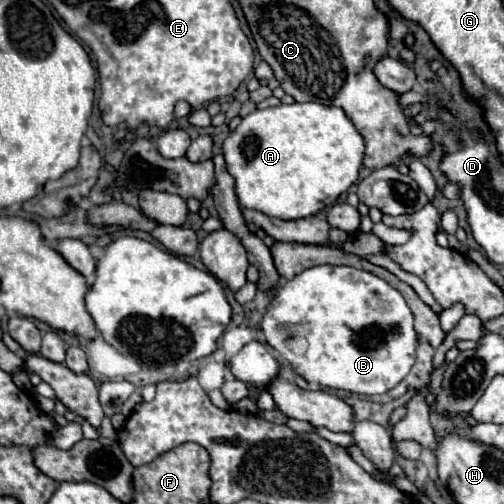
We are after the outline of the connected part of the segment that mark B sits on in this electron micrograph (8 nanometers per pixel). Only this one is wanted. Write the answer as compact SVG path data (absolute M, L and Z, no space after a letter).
M314 266L288 280L268 304L260 328L266 342L304 380L330 390L346 390L362 396L384 394L406 378L416 360L418 334L402 294L386 280L352 266Z

